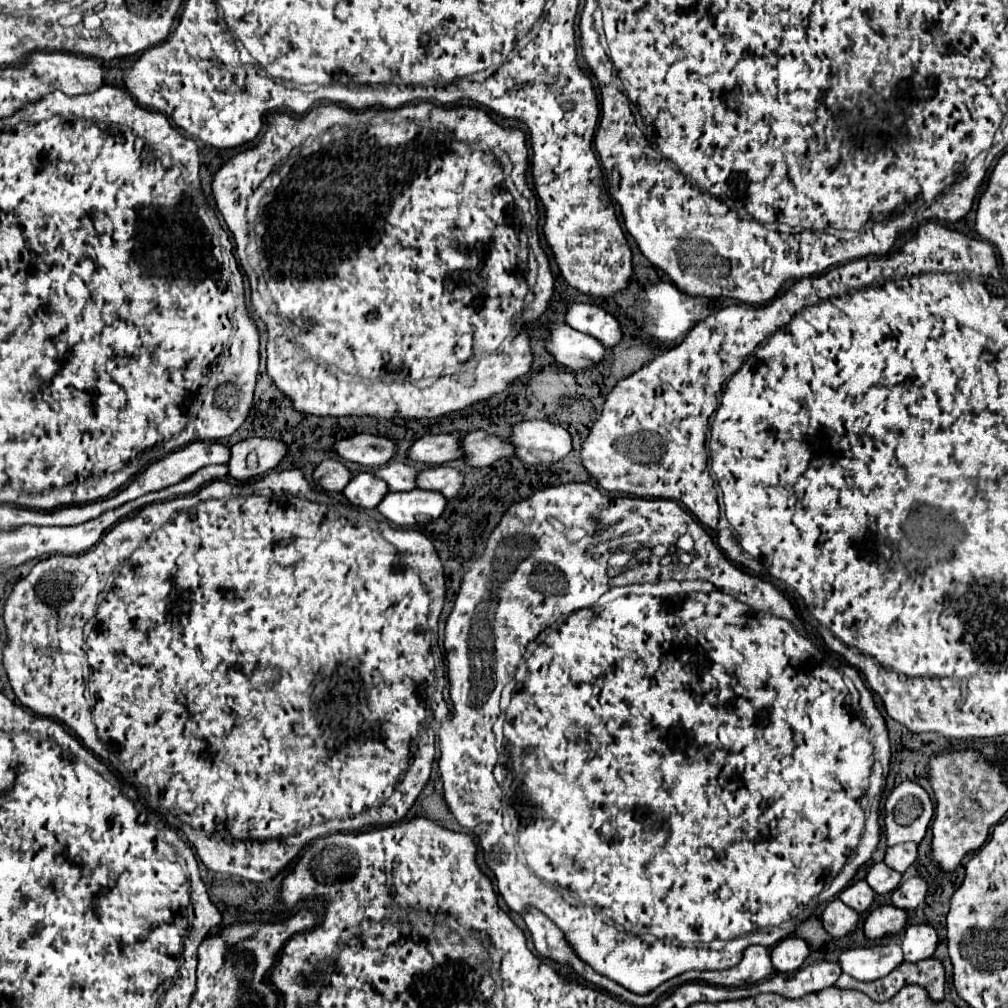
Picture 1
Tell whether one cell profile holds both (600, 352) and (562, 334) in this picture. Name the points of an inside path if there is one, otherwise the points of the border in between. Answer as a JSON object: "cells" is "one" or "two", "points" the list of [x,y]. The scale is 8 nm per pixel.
{"cells":"one","points":[[598,352]]}

